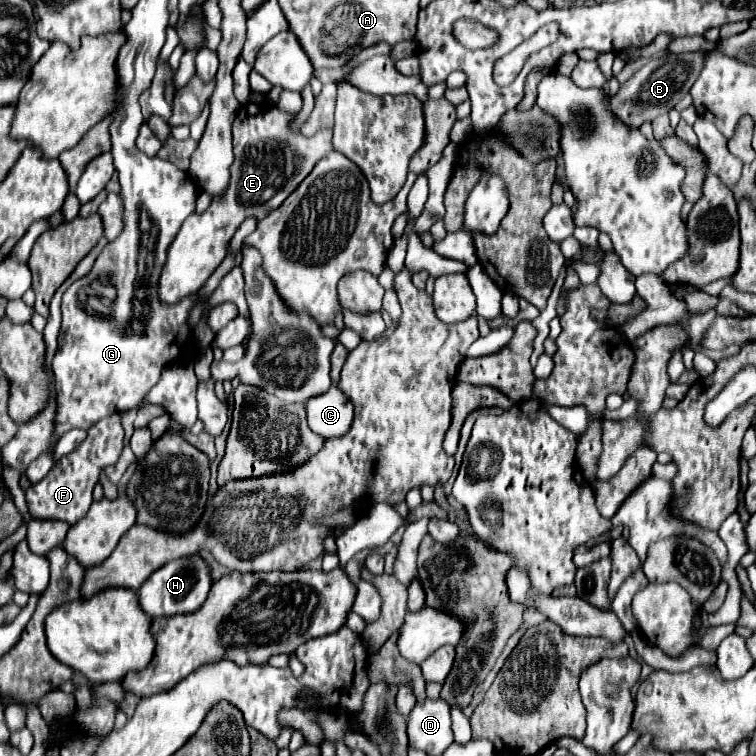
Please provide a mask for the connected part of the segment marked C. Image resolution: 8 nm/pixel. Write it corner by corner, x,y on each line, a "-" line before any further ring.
331,386
325,394
307,400
309,428
323,438
339,438
351,430
353,404
337,388

